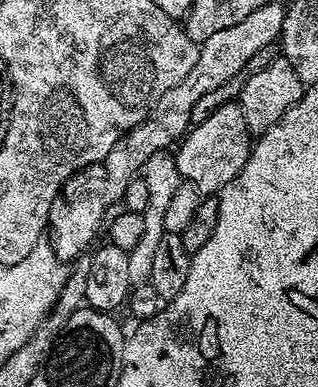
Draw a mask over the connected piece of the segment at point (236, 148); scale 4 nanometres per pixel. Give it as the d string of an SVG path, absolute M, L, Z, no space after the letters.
M240 103L219 106L211 118L192 125L176 145L175 155L182 181L195 185L203 194L217 194L243 170L251 151L251 133Z

